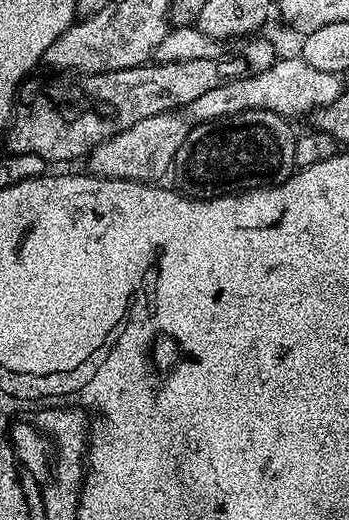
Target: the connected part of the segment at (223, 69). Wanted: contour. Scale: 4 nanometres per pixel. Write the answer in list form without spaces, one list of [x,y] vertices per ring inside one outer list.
[[[259,39],[246,42],[248,45],[244,47],[240,57],[224,55],[217,59],[189,59],[189,63],[148,63],[142,66],[137,76],[143,80],[143,89],[133,94],[133,101],[139,106],[140,117],[178,110],[193,103],[193,99],[197,99],[200,95],[214,91],[216,87],[225,87],[225,83],[233,83],[237,79],[245,79],[261,71],[269,71],[269,67],[273,67],[277,59],[275,45],[271,41],[255,40]]]

